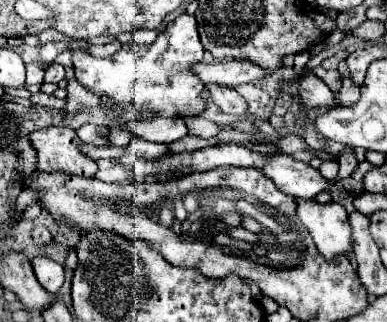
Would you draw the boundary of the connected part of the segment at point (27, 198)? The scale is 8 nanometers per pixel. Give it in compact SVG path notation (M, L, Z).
M22 190L20 196L18 196L18 200L16 200L18 218L20 218L20 212L22 212L26 206L30 206L32 202L36 202L36 200L38 200L38 192L34 192L34 190Z

